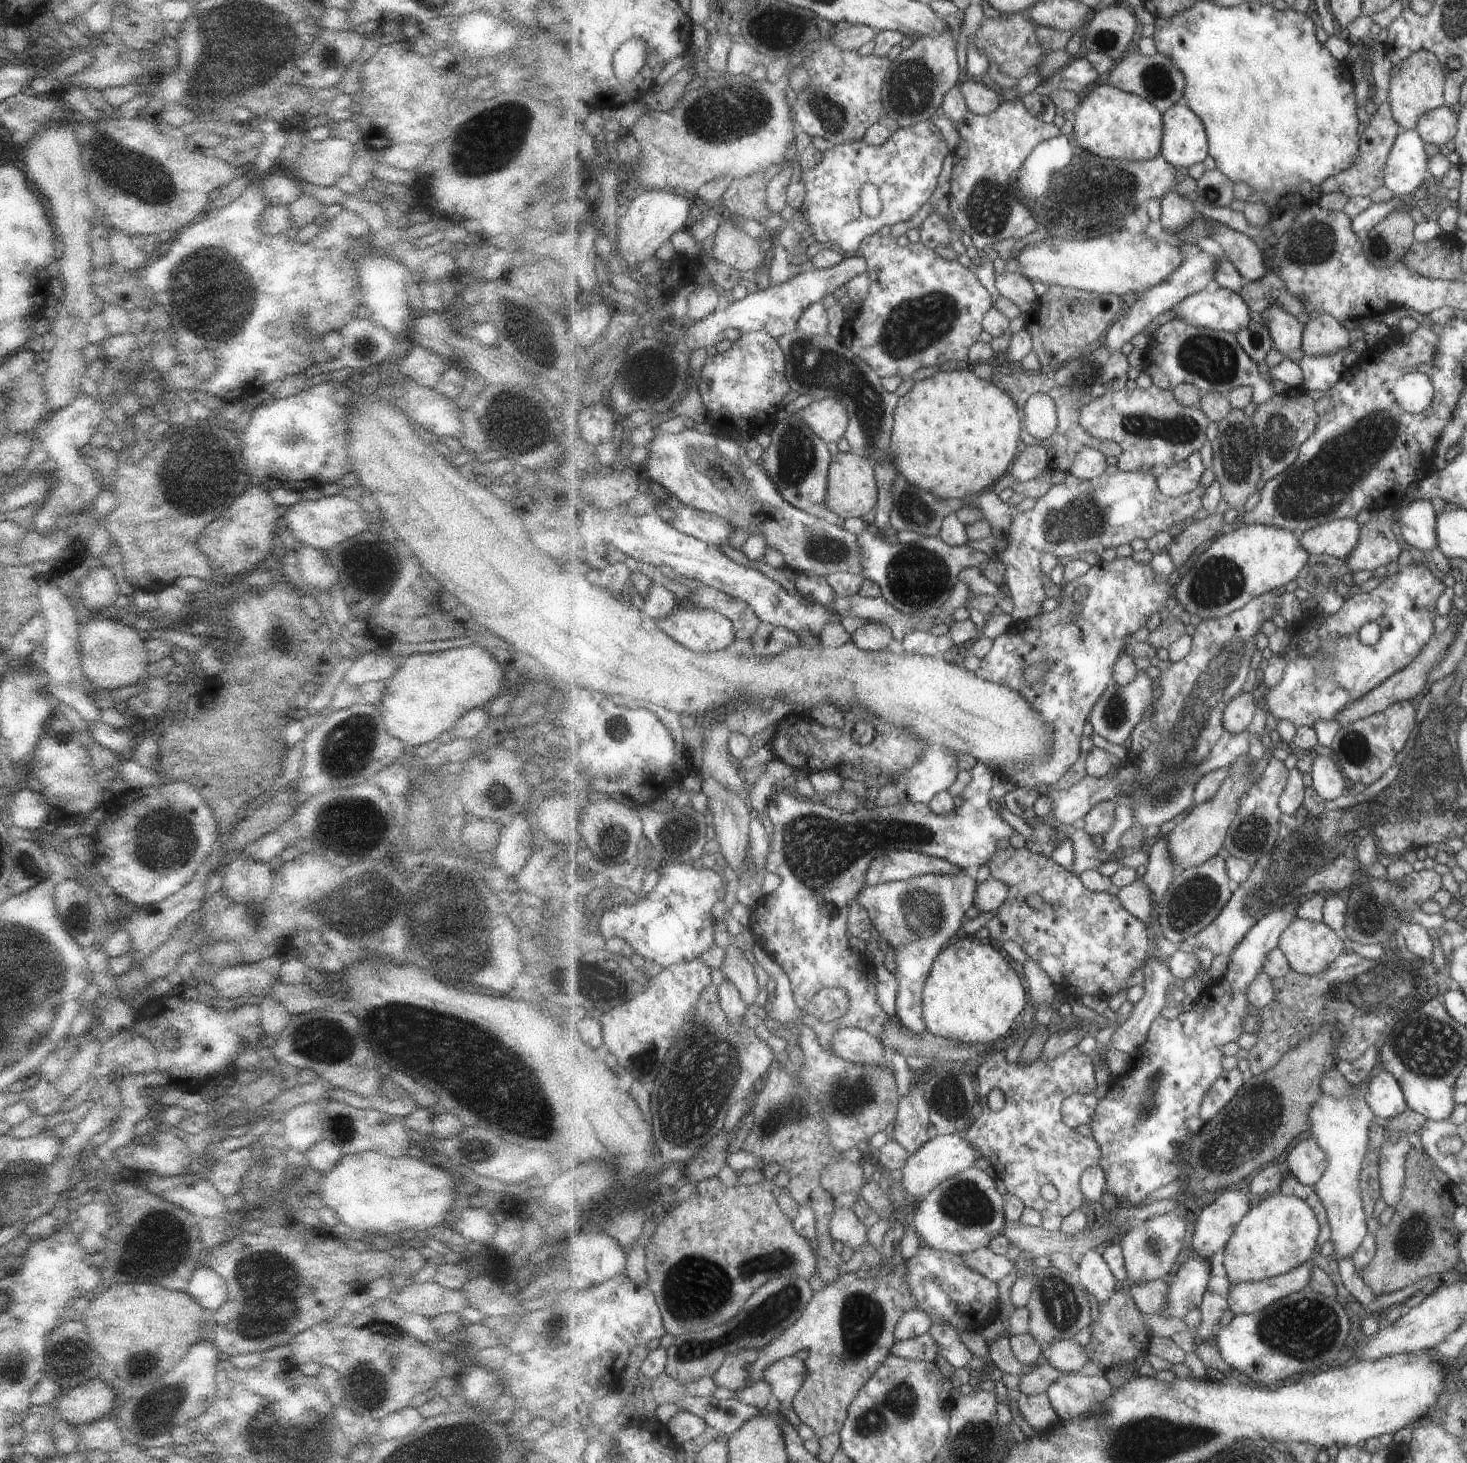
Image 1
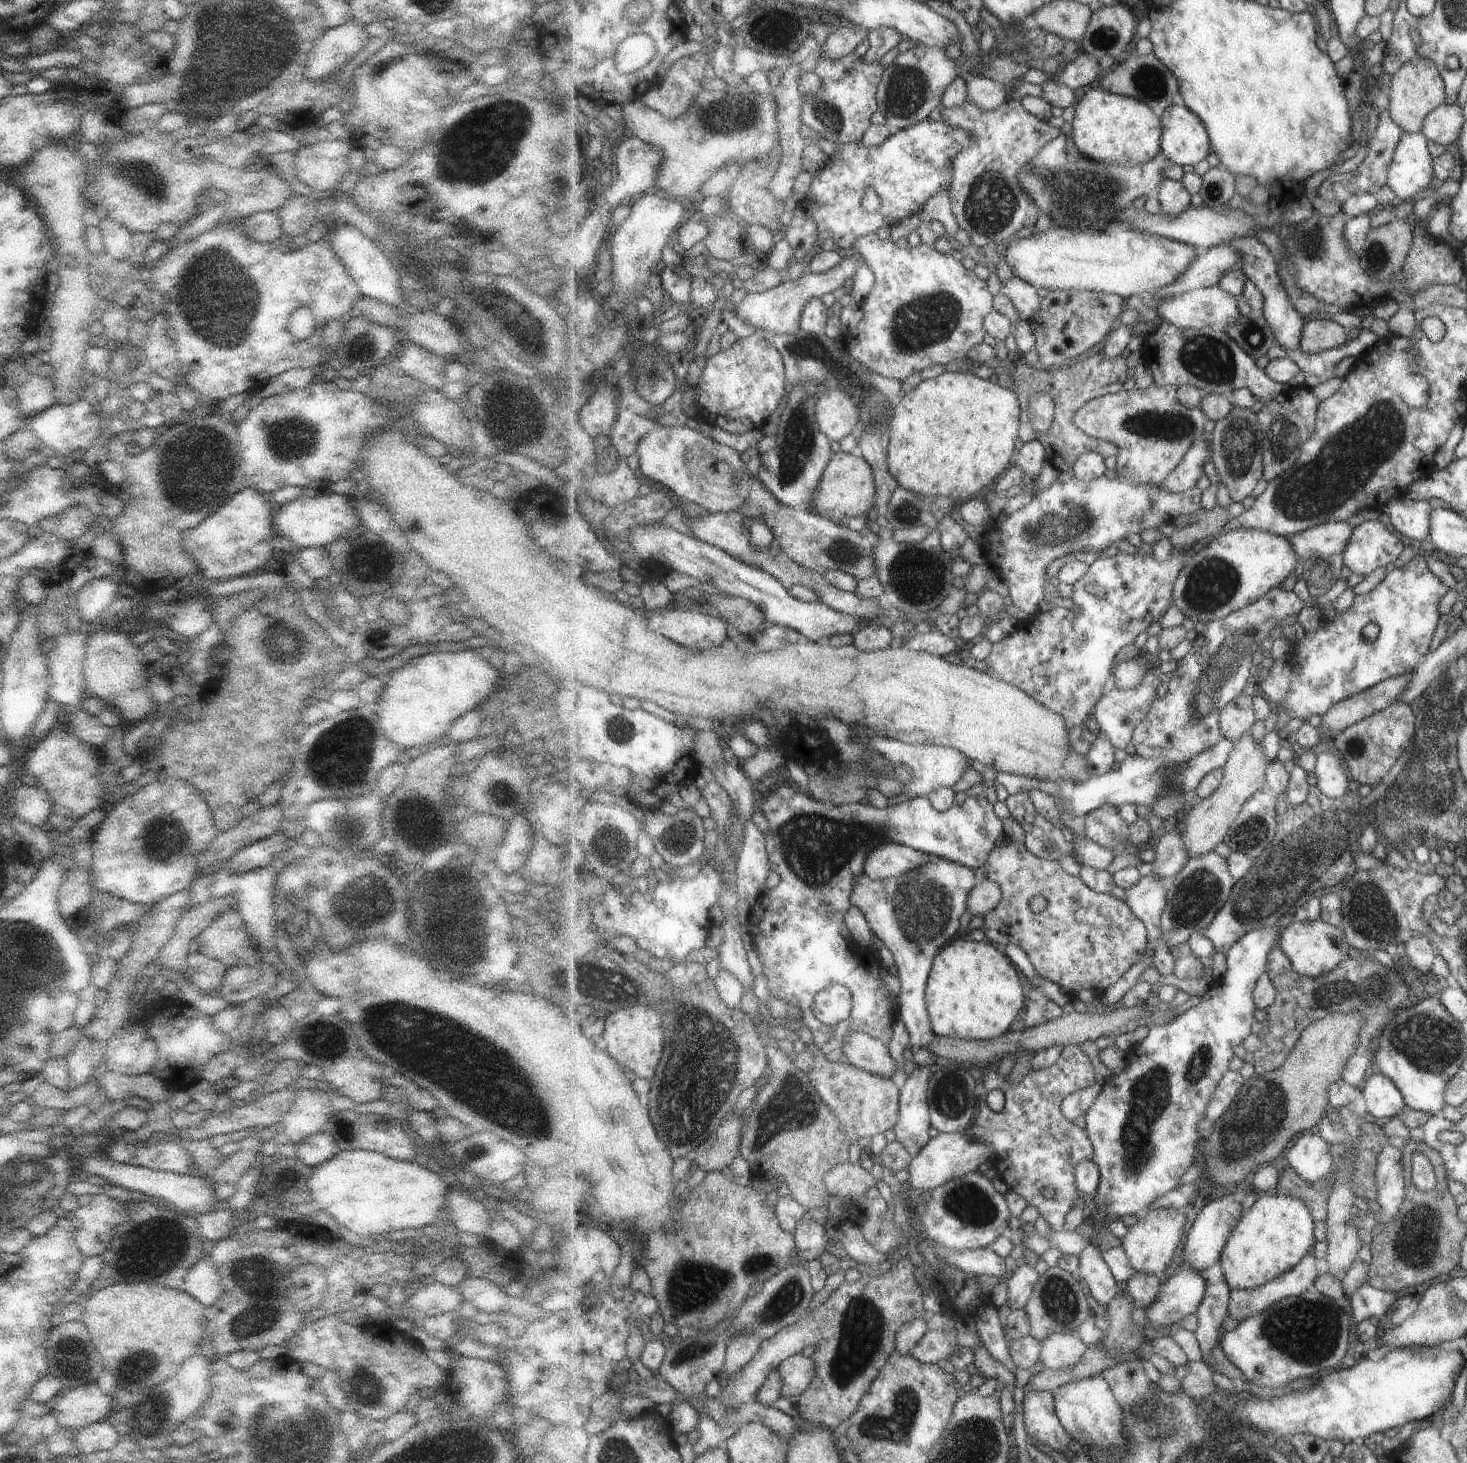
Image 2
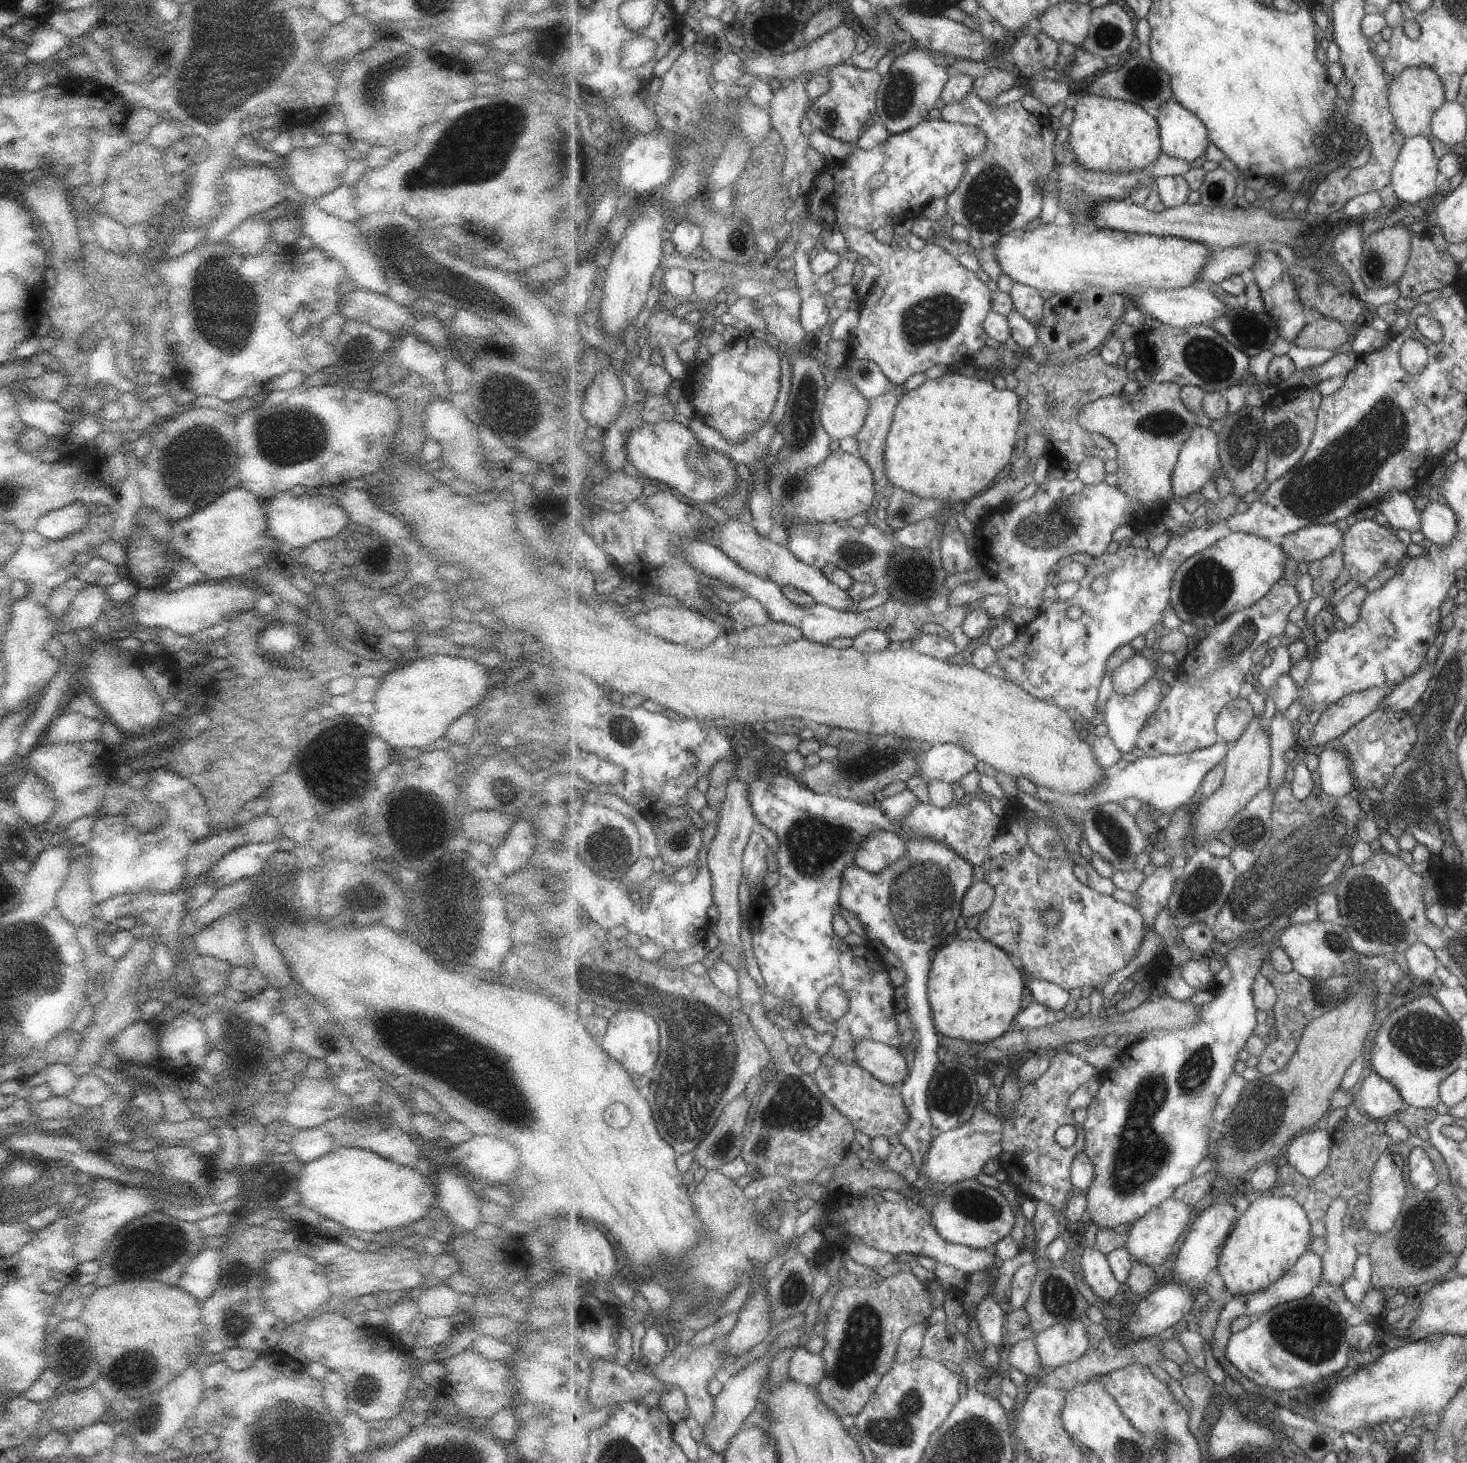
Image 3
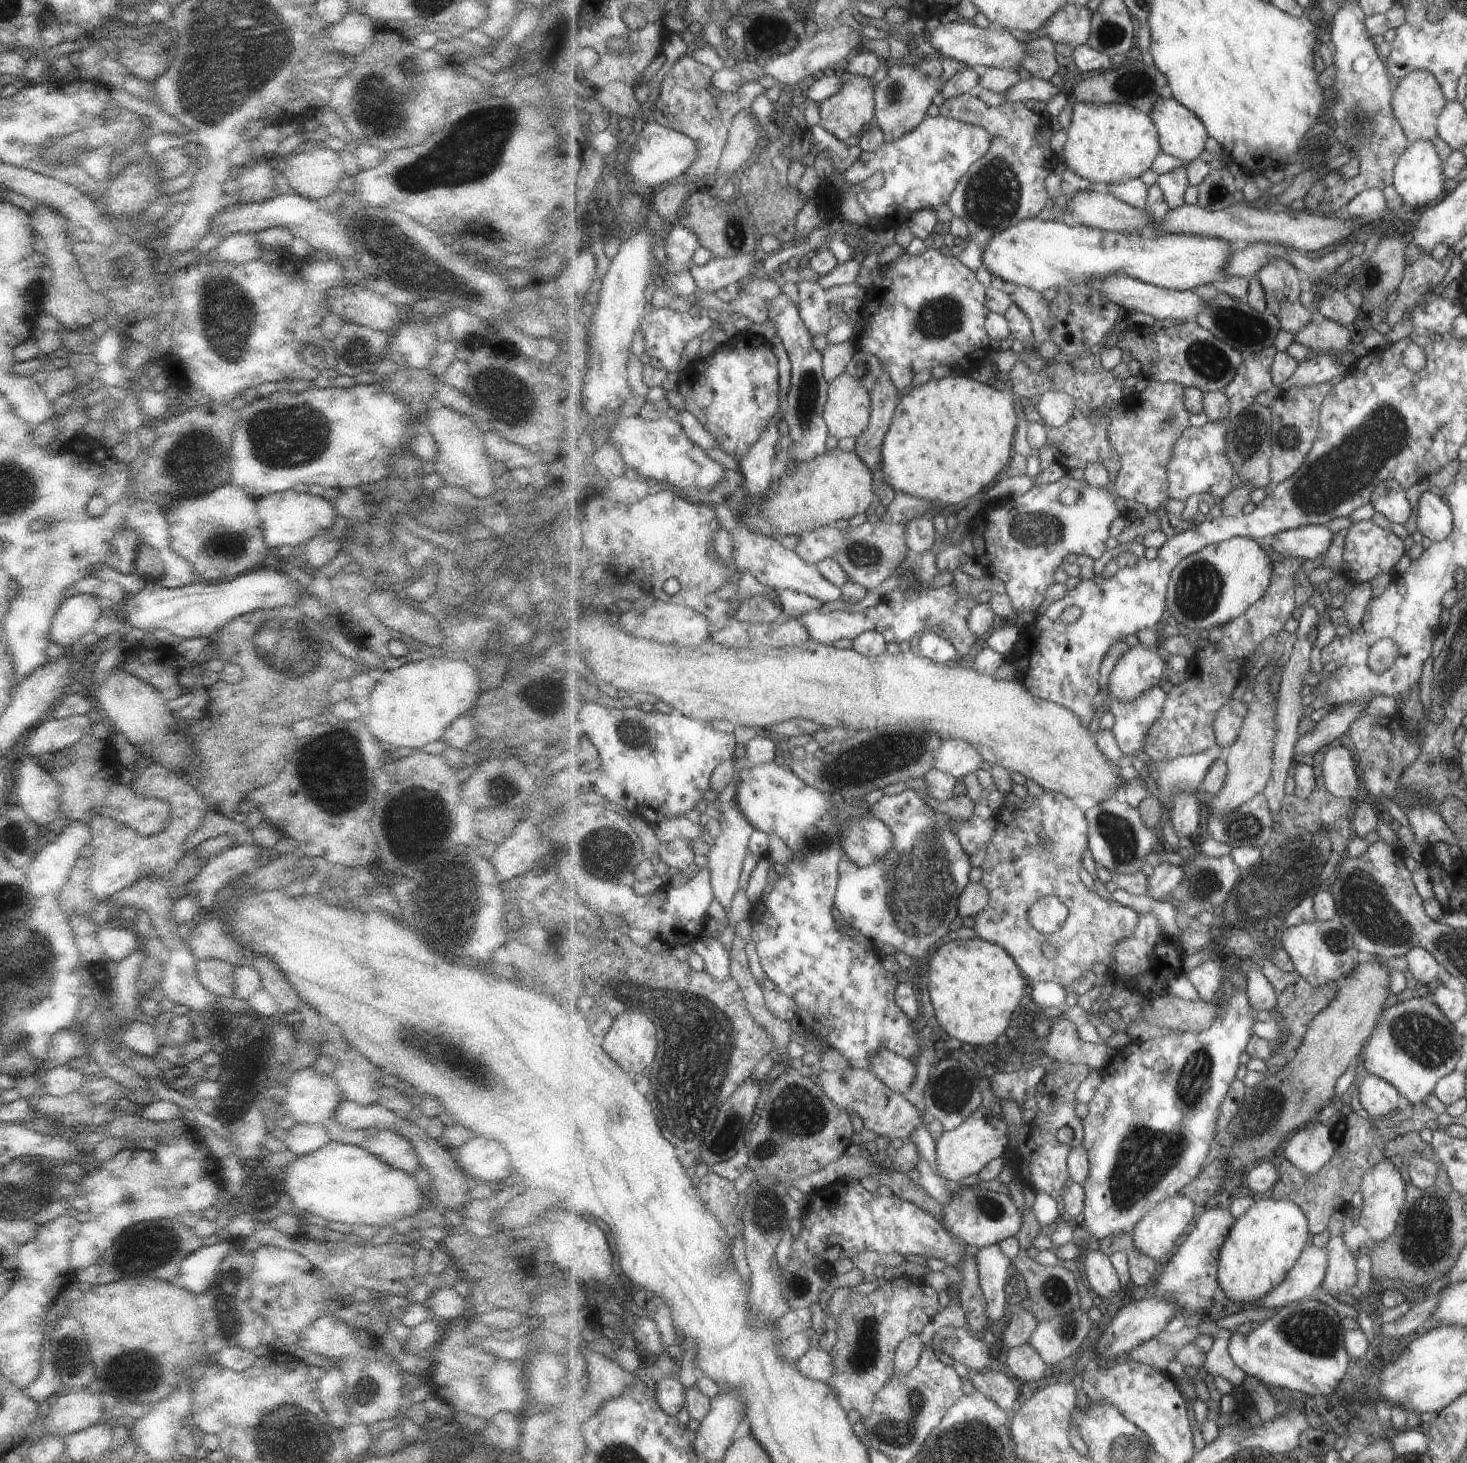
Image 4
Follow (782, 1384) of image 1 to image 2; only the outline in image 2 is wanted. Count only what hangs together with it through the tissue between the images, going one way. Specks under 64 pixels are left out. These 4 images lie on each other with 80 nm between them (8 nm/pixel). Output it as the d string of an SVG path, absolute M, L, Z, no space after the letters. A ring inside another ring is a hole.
M801 1353L786 1358L778 1369L784 1380L782 1396L790 1400L797 1398L816 1377L816 1362Z

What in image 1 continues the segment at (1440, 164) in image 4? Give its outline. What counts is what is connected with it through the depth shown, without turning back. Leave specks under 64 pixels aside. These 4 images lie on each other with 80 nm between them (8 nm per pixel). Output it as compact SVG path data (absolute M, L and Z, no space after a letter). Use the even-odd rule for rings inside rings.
M1416 129L1402 132L1384 166L1384 185L1405 198L1416 197L1429 178L1429 159L1425 141Z

